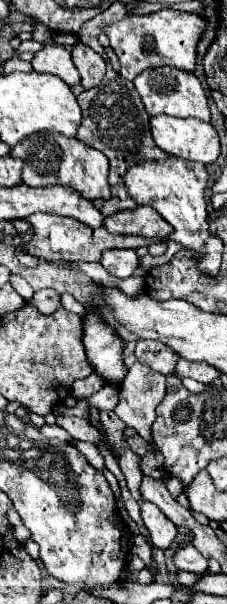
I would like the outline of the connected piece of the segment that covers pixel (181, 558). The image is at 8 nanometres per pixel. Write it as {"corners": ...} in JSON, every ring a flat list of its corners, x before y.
{"corners":[[184,544,174,552,174,566,178,570,188,570,188,572,194,572,194,574,202,574,208,568,208,560,192,544]]}

